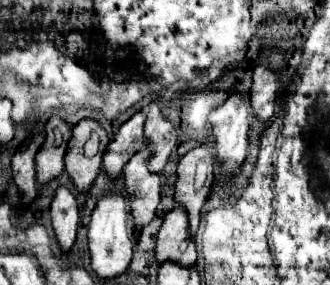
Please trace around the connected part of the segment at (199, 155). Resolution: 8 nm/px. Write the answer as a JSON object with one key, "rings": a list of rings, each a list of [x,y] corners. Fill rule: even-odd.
{"rings":[[[198,146],[178,162],[178,180],[174,184],[174,202],[188,214],[190,234],[196,236],[200,212],[206,204],[214,182],[212,154],[206,146]]]}

